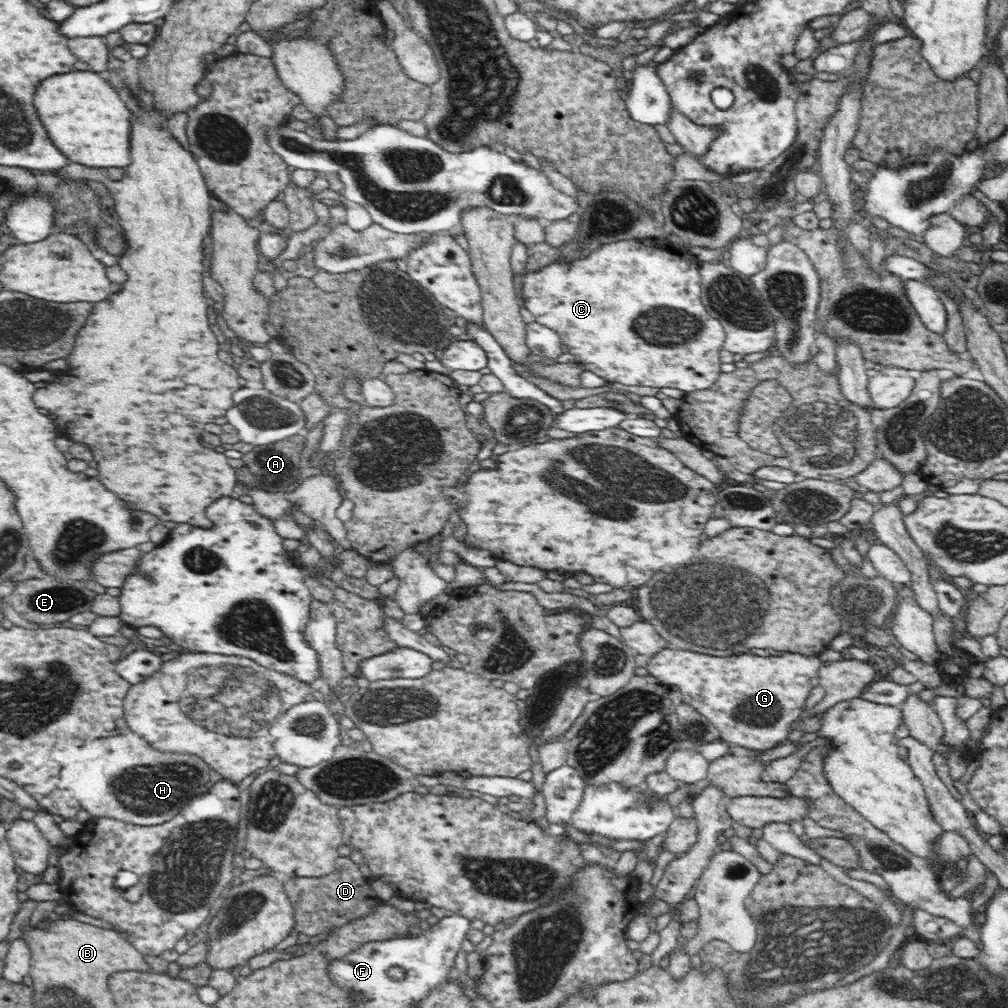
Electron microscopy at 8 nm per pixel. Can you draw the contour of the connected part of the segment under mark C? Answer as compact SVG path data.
M665 238L619 240L618 242L603 244L598 250L594 250L592 254L588 254L582 260L576 260L576 262L554 261L536 272L522 275L522 299L524 307L534 315L538 323L554 329L554 332L559 334L564 346L568 346L570 354L575 356L575 362L582 367L582 370L593 372L609 382L620 382L620 384L626 384L626 386L678 388L678 390L691 393L710 388L718 380L718 376L722 373L720 350L723 349L724 338L726 338L726 331L724 331L719 318L710 315L704 303L702 303L702 288L700 286L704 286L704 284L699 274L698 264L696 256L689 253L687 248L683 248L680 244L673 244Z

